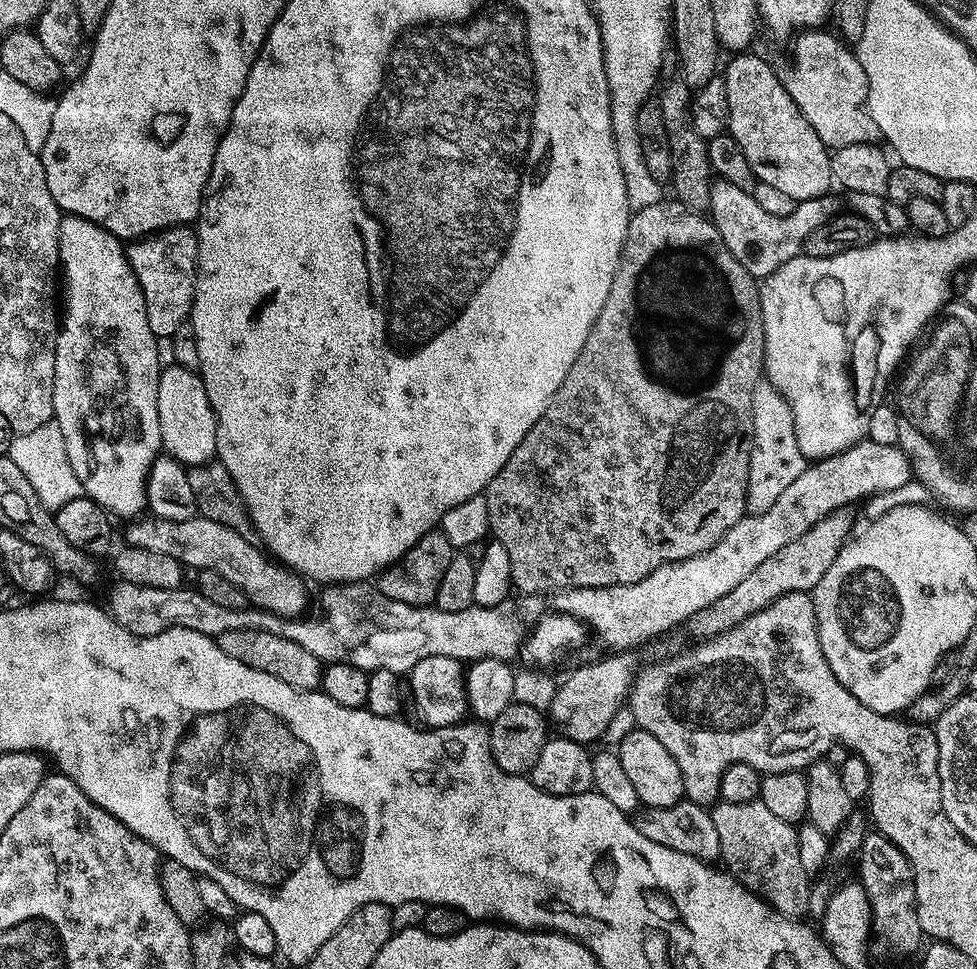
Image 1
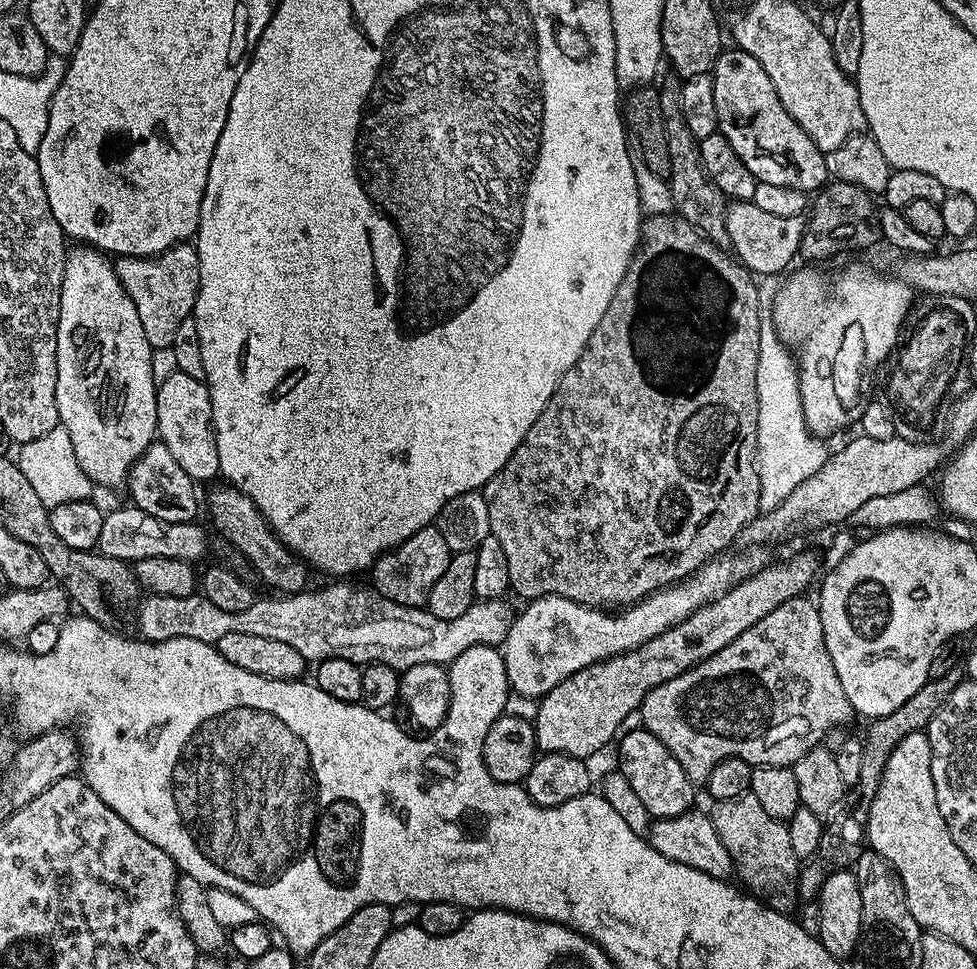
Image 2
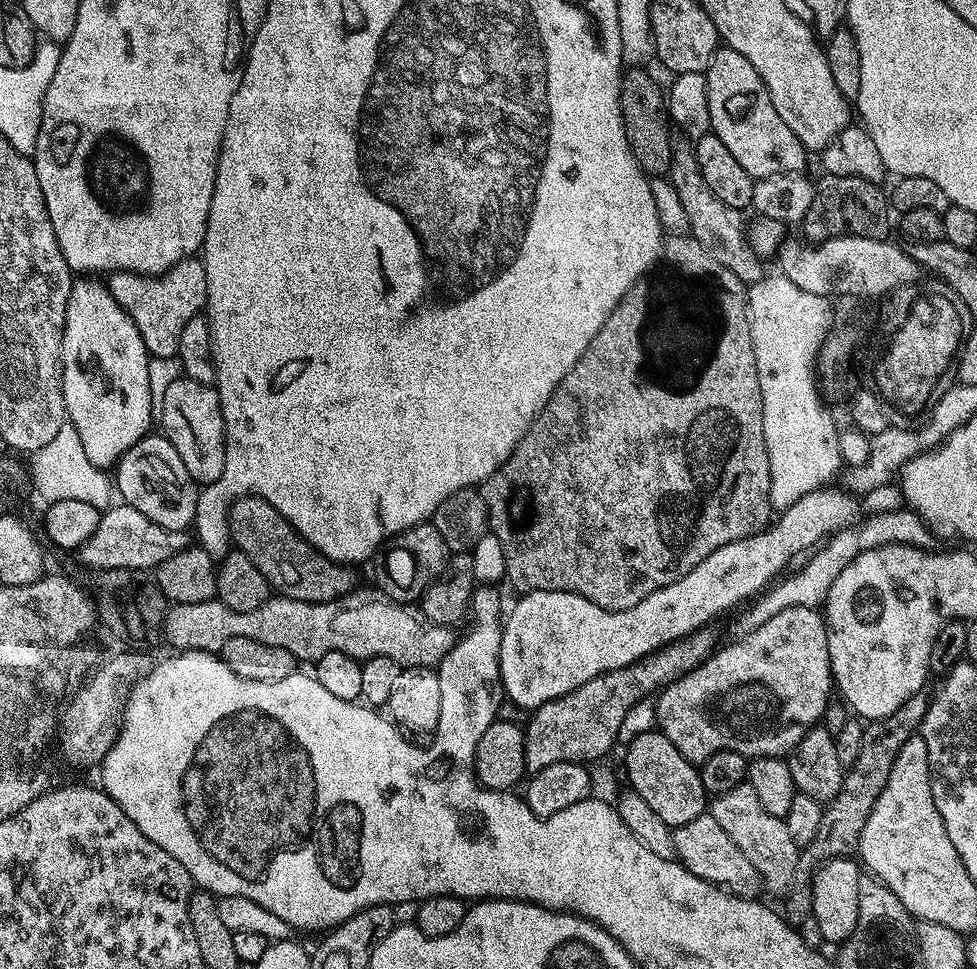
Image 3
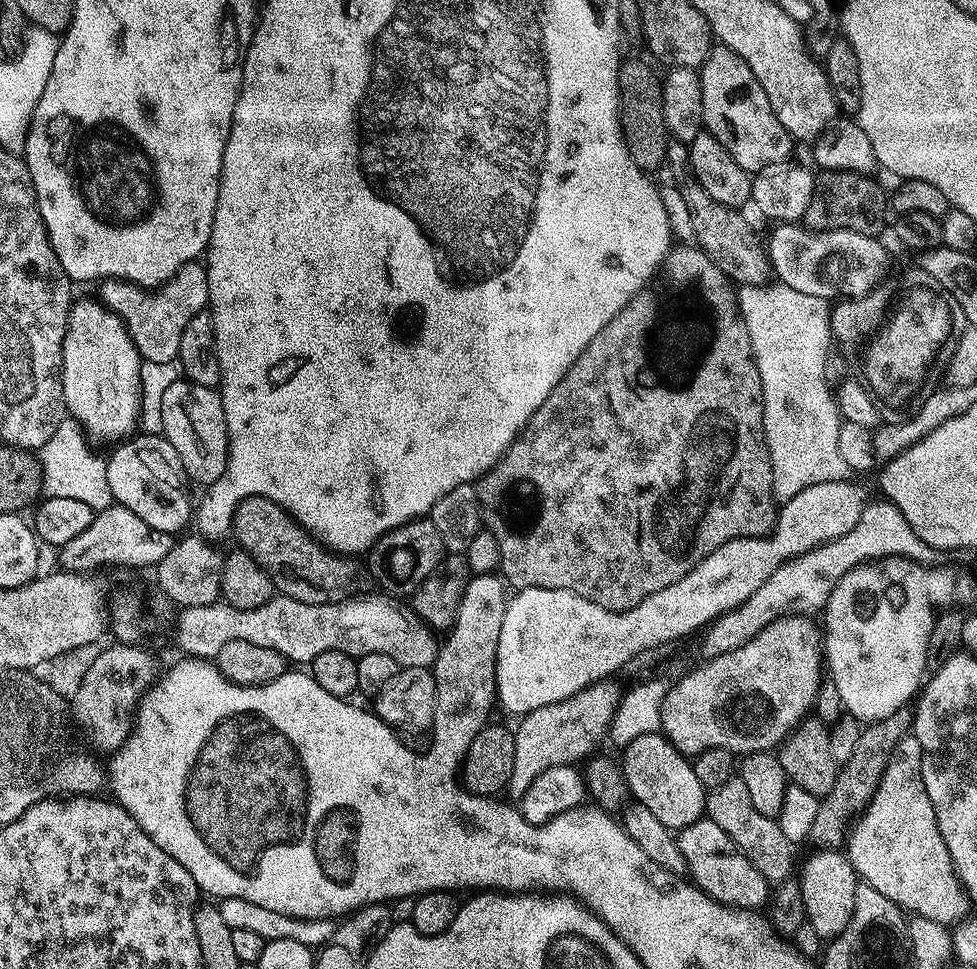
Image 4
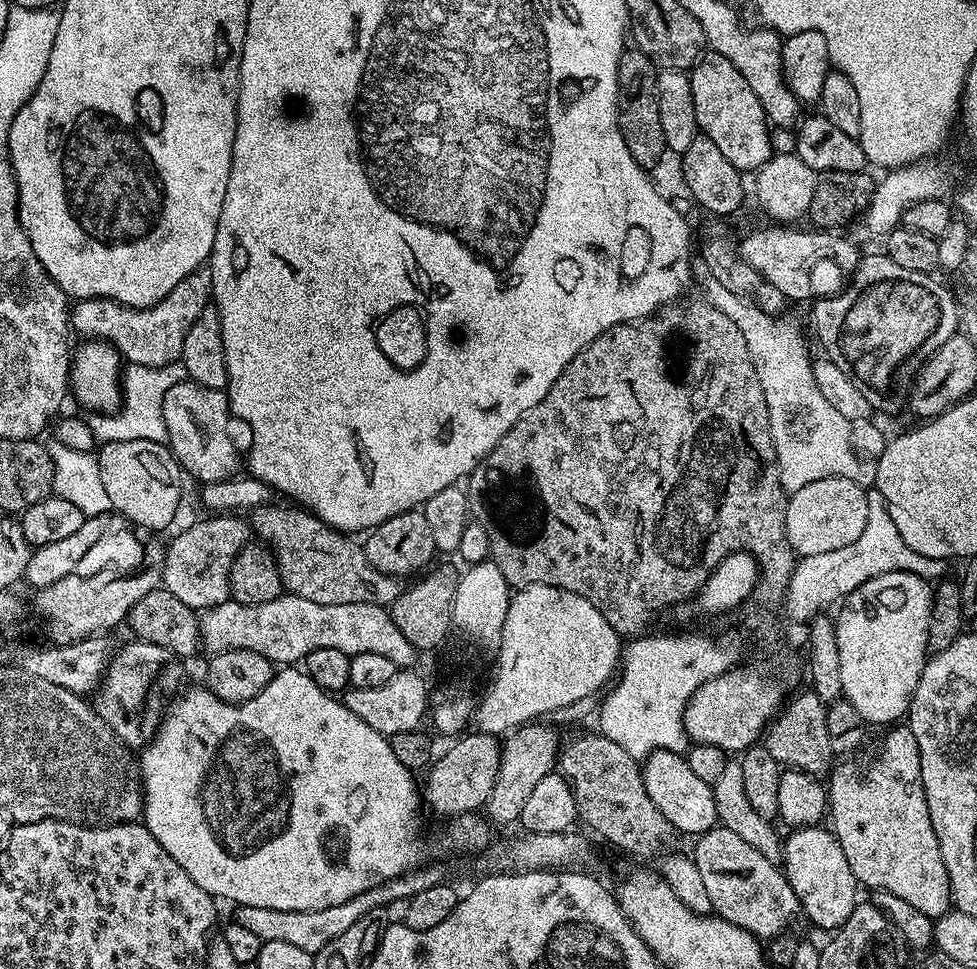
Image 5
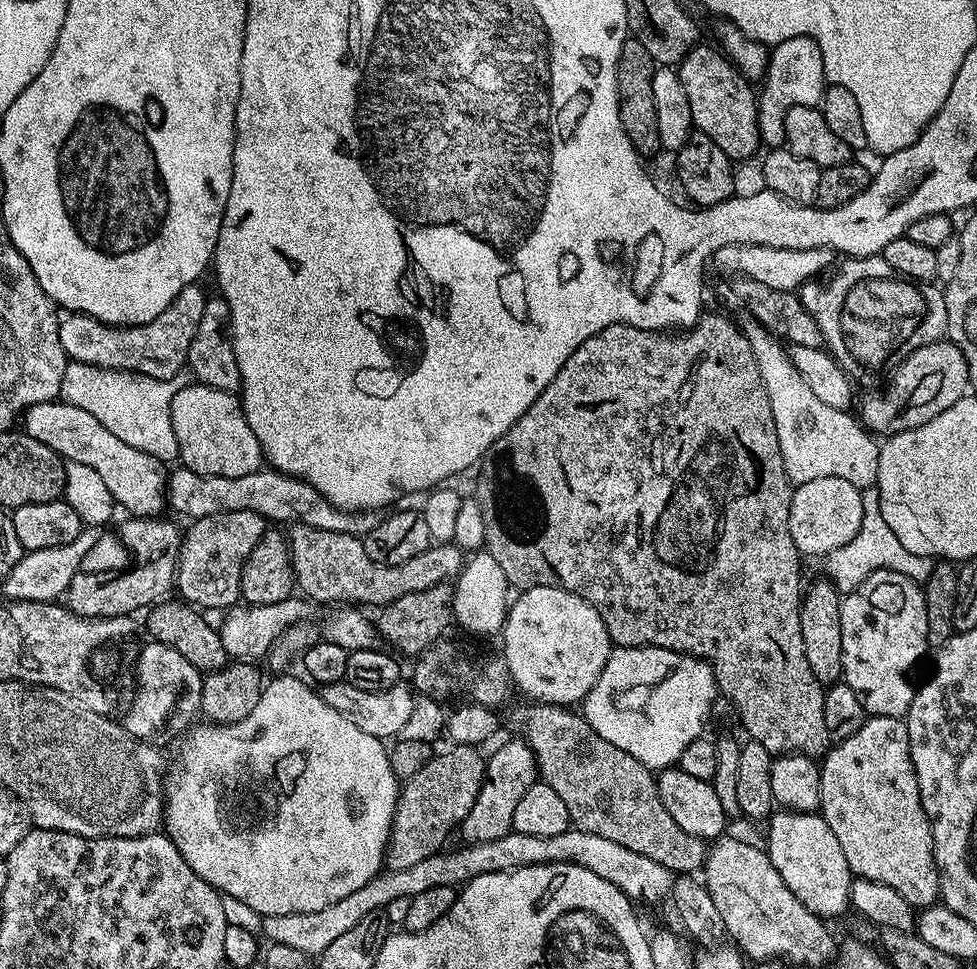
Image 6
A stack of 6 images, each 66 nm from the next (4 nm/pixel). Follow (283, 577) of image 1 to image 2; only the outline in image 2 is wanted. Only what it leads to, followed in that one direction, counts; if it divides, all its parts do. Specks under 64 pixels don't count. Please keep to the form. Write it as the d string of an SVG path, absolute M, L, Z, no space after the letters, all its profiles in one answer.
M135 506L116 508L105 515L102 522L102 534L98 552L112 559L135 562L142 558L178 558L189 562L197 562L204 556L208 548L208 536L199 528L199 523L162 522Z

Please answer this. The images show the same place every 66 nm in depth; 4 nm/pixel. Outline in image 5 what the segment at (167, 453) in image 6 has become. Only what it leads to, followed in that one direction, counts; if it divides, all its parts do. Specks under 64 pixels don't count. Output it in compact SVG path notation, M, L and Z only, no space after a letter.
M179 362L167 364L161 368L128 364L122 372L122 410L115 414L104 414L99 417L96 432L110 440L145 440L146 442L168 443L166 418L162 418L162 402L170 386L178 386L188 379L186 366Z

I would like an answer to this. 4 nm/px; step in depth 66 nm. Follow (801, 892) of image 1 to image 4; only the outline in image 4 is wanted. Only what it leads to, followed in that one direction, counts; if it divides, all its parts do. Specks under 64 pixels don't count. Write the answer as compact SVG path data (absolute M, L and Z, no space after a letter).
M739 774L732 776L730 782L722 782L722 786L707 793L706 816L707 819L718 822L718 826L722 826L726 834L730 834L734 843L754 862L754 866L758 866L758 870L769 882L786 879L791 874L792 867L793 872L797 867L796 856L792 853L793 841L782 834L776 820L766 818L766 814L758 814L758 809L752 805L746 782L742 782Z

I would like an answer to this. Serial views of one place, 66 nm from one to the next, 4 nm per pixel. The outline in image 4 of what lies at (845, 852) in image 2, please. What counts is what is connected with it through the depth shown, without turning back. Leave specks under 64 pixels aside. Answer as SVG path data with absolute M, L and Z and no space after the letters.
M905 706L861 729L854 752L847 763L837 771L834 790L830 790L830 794L821 799L817 817L811 827L810 838L813 841L818 840L822 843L819 845L828 848L838 848L845 843L848 832L848 821L845 821L863 812L880 790L889 758L896 751L901 738L909 735L913 715L913 711Z

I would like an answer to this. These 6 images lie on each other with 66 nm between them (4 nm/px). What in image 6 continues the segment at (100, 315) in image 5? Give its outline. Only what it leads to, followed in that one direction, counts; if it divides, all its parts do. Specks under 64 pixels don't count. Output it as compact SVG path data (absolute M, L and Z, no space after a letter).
M199 283L186 286L154 322L131 326L109 326L93 316L68 314L61 319L58 338L69 361L78 364L96 364L99 368L114 368L121 372L134 372L138 376L149 376L169 380L188 362L190 342L198 330L202 310L206 310L209 297L200 289Z

